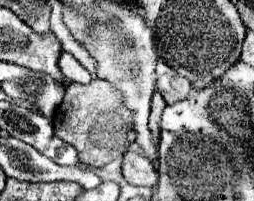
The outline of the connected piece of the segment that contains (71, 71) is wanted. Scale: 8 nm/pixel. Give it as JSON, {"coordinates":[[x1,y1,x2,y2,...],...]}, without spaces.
{"coordinates":[[66,51,60,53,58,57,58,67,62,71,62,75,68,79,68,81,76,81,76,83,90,83,92,81,92,75]]}

